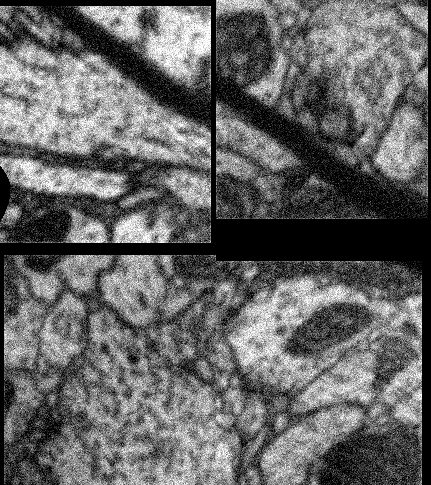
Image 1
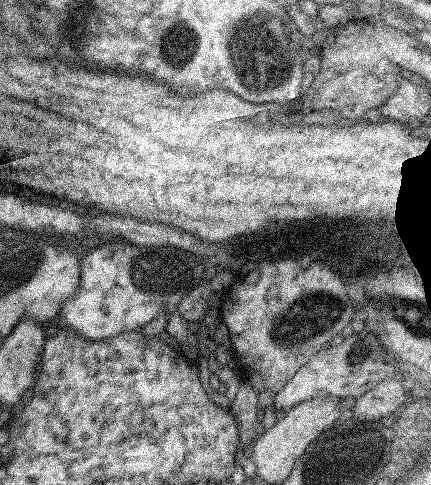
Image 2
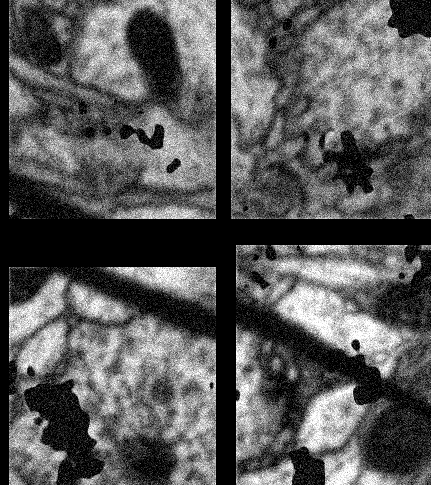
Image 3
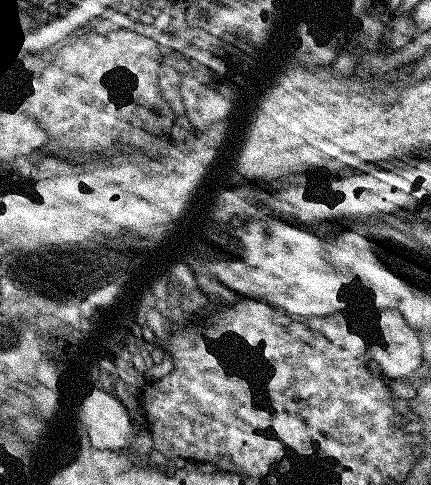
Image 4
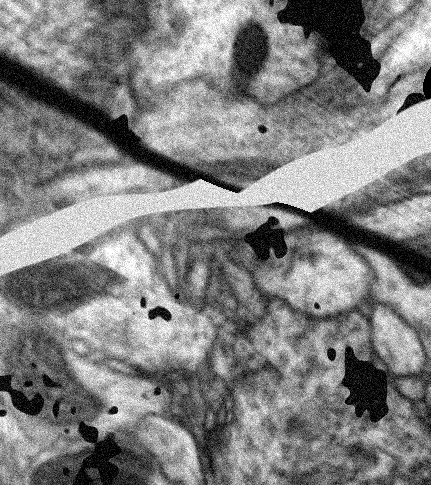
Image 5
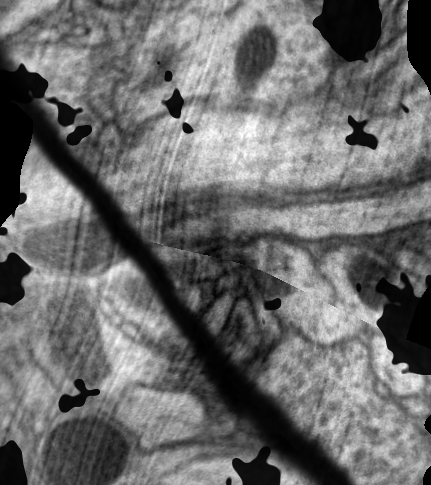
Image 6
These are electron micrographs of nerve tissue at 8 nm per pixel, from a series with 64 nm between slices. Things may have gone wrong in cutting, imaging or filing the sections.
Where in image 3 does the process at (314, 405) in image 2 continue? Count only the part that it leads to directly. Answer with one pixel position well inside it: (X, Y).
(329, 419)

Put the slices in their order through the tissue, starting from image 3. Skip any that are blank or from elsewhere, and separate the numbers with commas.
3, 5, 6, 4, 1, 2

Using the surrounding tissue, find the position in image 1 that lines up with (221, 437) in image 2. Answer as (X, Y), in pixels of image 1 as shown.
(224, 457)

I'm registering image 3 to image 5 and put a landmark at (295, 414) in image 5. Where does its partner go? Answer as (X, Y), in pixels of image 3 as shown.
(163, 378)

